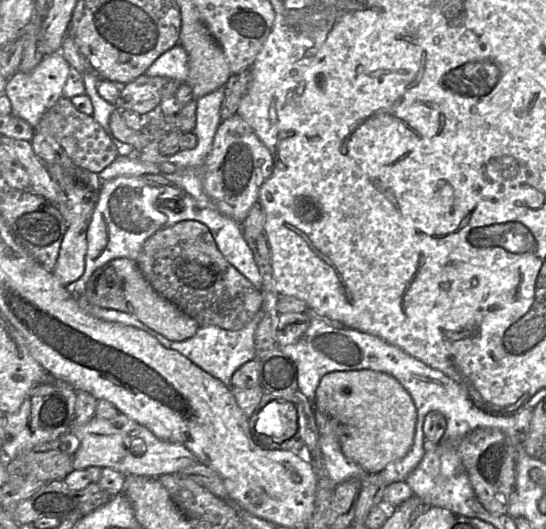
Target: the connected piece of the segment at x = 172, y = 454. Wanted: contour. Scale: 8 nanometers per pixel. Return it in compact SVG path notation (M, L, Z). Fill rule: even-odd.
M118 413L110 419L93 416L85 424L71 424L69 431L80 441L79 448L73 456L73 470L84 470L95 466L112 468L123 475L158 478L163 474L176 474L197 462L195 456L182 444L157 438L145 426L123 413Z

